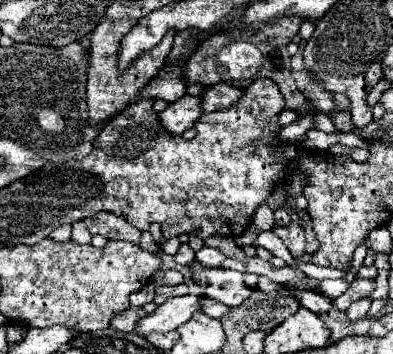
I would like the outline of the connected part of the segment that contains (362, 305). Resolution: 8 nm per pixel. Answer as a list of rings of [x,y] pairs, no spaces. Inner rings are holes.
[[[365,298],[365,300],[357,300],[357,302],[353,302],[353,304],[349,306],[349,310],[345,312],[345,314],[347,314],[347,320],[349,320],[349,322],[357,322],[357,320],[365,318],[369,306],[371,306],[371,298]]]

